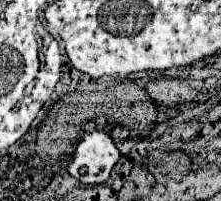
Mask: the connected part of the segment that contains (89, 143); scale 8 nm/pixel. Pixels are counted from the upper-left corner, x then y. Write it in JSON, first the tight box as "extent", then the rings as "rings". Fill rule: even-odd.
{"extent":[68,130,120,184],"rings":[[[94,130],[80,140],[68,172],[84,184],[100,184],[108,180],[118,160],[120,152],[114,140],[106,132]]]}

